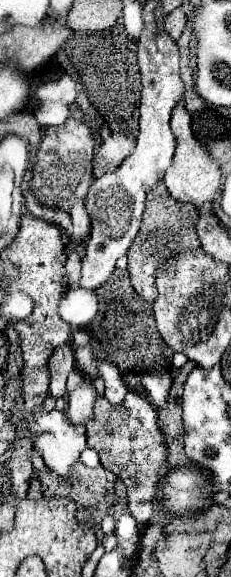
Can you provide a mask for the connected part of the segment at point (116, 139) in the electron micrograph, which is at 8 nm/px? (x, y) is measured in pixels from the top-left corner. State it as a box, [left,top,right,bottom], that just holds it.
[95,133,135,177]

